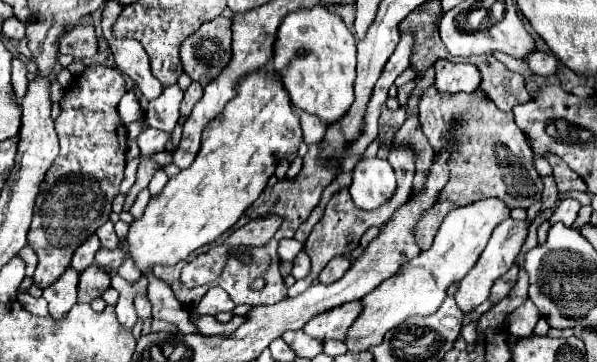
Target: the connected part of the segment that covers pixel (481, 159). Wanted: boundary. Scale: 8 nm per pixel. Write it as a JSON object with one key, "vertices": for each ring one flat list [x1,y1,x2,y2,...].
{"vertices":[[429,88,423,92,419,100,419,116,433,150,443,146,447,126,451,126,455,114,463,114,463,126,459,126,459,138,455,138,451,158,447,160,451,172,447,186,441,190,439,202,431,206,431,210,425,210,423,218,419,218,419,226,415,226,415,242,421,250,431,246,439,224,453,208,483,198,501,198,509,208,529,208,543,192,541,176,533,168,533,150,525,134,515,126,513,112,499,110,483,90,471,94,441,94,435,88]]}

